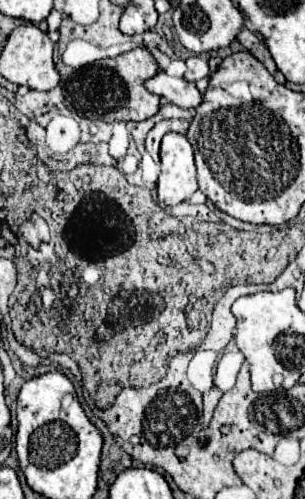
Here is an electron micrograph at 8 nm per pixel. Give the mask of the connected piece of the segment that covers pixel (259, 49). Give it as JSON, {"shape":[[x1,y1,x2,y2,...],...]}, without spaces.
{"shape":[[242,28,240,34,238,34,238,42,240,42,252,56,256,56,256,58,270,70,270,74,276,78,278,84,286,84,286,78,284,78,282,72,276,68,270,50,266,48,266,44,264,44,256,34,252,34,248,28]]}

